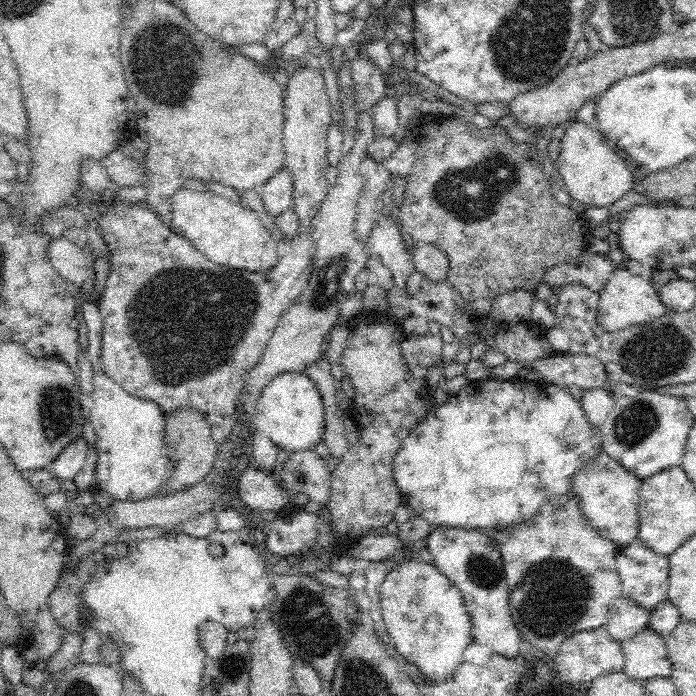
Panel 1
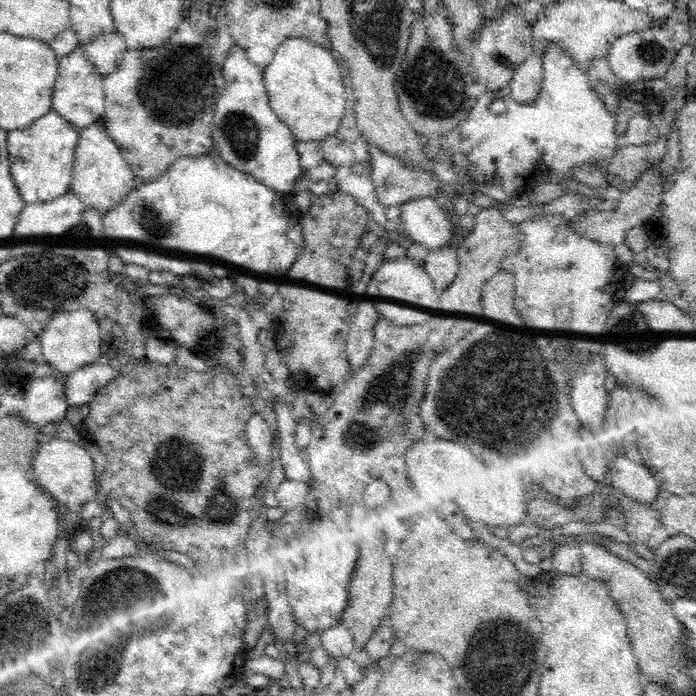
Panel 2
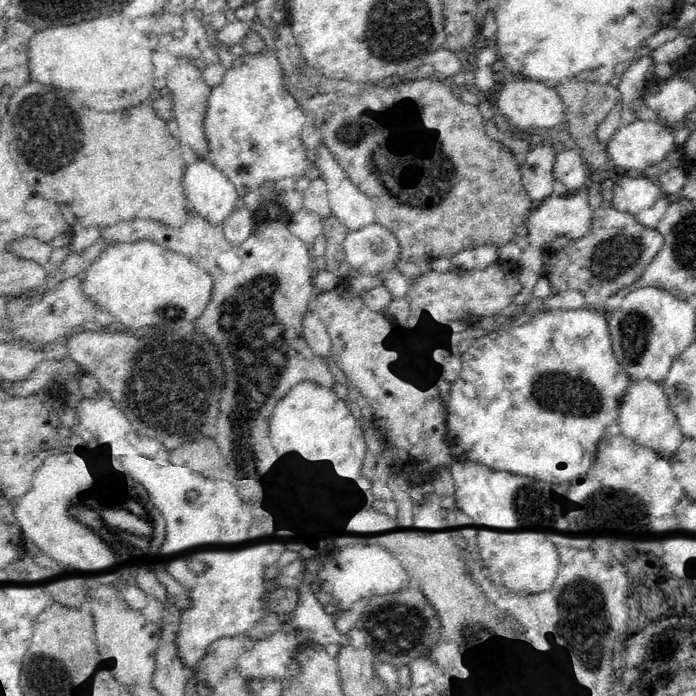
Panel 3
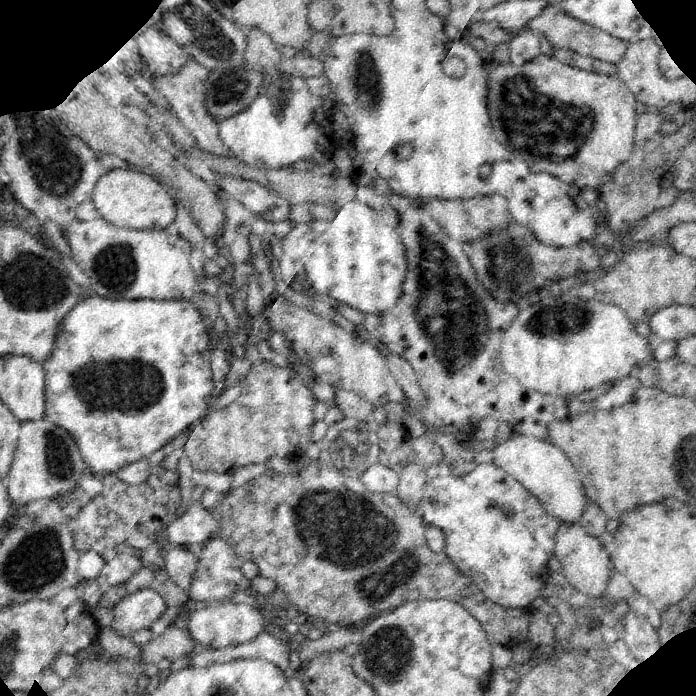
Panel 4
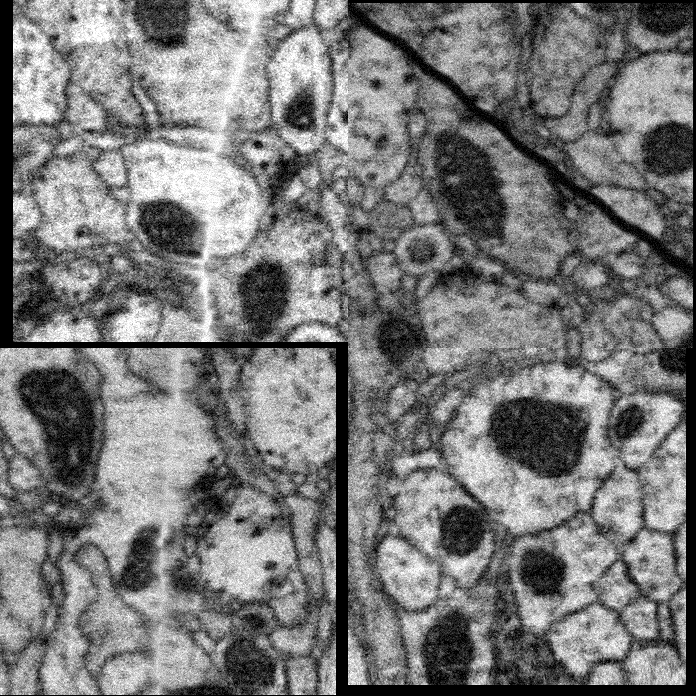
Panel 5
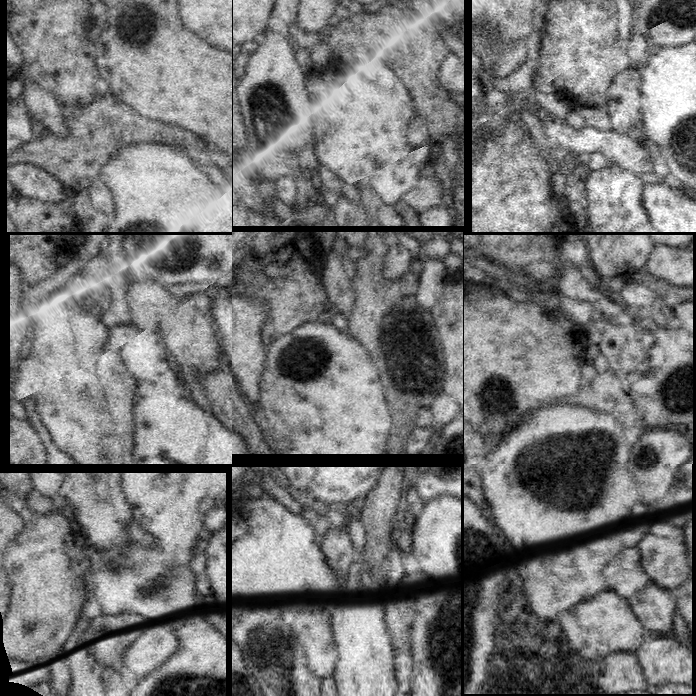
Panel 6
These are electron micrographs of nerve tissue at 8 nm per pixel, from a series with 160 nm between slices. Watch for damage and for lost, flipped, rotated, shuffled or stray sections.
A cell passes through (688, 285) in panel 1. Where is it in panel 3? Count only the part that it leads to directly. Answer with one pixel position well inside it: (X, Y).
(636, 194)

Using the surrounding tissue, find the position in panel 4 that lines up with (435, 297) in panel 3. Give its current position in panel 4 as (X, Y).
(279, 419)

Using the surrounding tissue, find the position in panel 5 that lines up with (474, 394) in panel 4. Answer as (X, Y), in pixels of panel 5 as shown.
(304, 215)

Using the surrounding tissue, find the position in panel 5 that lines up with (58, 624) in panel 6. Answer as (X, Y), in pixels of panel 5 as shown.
(37, 617)

